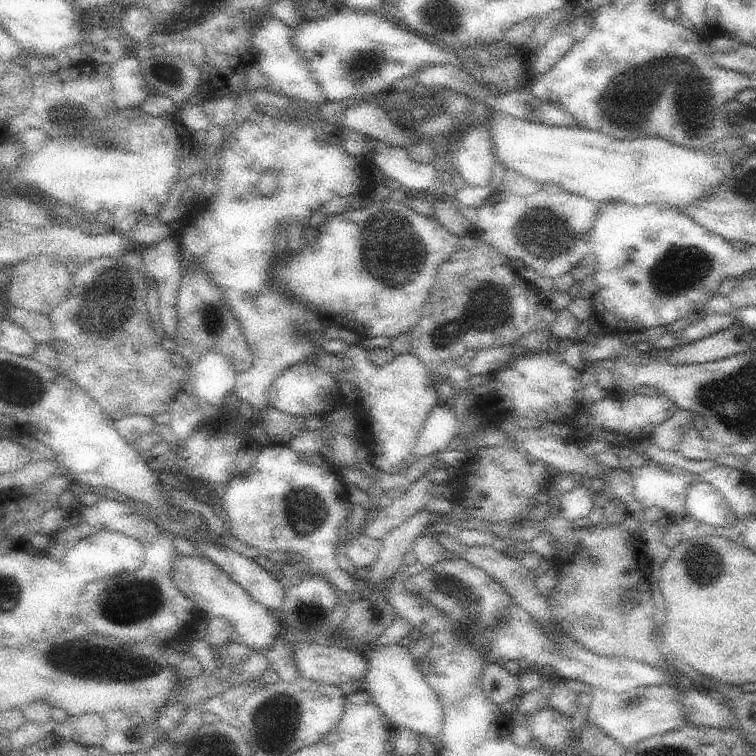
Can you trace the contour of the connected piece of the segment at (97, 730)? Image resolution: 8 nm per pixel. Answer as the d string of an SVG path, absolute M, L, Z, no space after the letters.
M86 713L69 715L61 725L52 726L56 734L85 747L102 747L107 737L107 724L103 715Z

